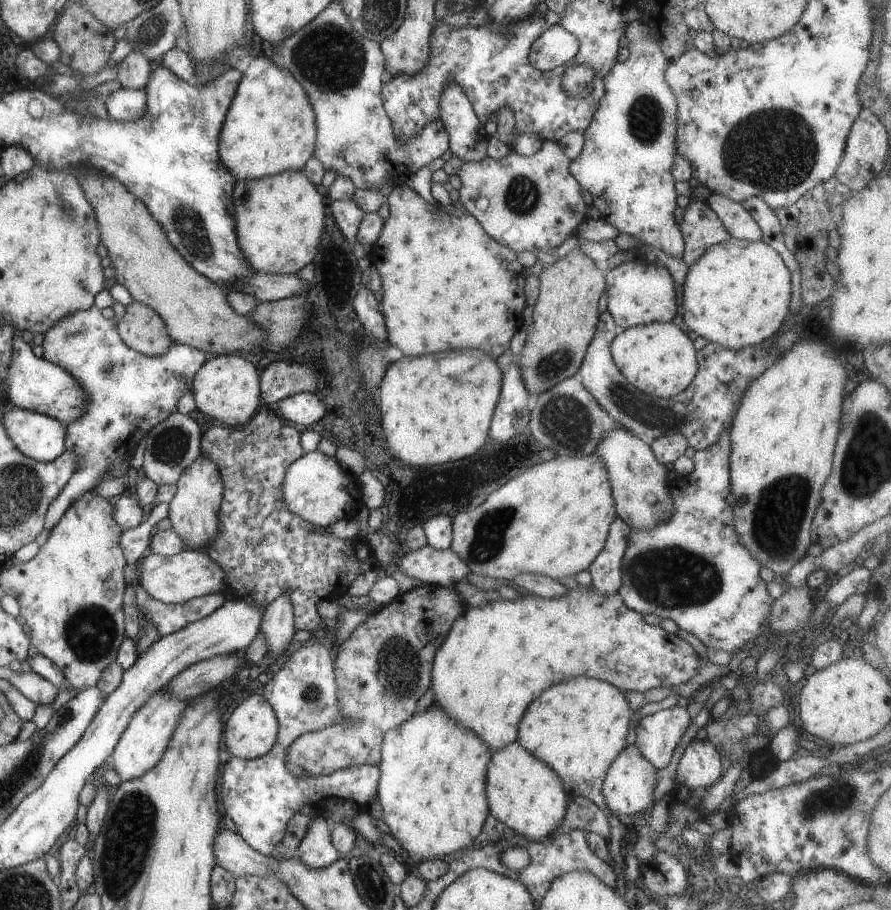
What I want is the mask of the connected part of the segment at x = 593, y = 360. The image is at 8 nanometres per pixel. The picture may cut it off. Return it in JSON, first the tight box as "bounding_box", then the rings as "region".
{"bounding_box":[578,310,785,452],"region":[[[606,310],[599,313],[595,332],[578,368],[581,384],[618,425],[645,441],[645,444],[650,445],[652,440],[666,434],[679,433],[687,441],[690,452],[707,448],[717,440],[719,433],[730,426],[741,393],[785,352],[780,351],[773,357],[764,348],[748,346],[728,349],[708,341],[703,348],[695,351],[697,372],[693,380],[681,392],[675,393],[675,396],[664,399],[648,395],[629,384],[615,366],[610,344],[621,331],[622,328],[615,324]]]}

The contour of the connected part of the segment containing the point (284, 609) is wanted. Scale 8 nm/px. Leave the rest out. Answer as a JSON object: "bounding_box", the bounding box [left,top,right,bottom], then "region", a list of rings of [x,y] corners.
{"bounding_box":[259,591,294,663],"region":[[[289,591],[279,594],[272,600],[263,611],[259,632],[265,636],[268,654],[271,663],[274,663],[279,656],[287,650],[287,646],[292,642],[294,627],[293,604],[289,598]]]}

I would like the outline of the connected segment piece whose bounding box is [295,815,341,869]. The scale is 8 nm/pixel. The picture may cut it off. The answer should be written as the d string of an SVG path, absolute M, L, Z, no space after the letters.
M310 816L306 833L296 848L297 857L304 865L320 869L341 858L330 840L329 821L321 816Z

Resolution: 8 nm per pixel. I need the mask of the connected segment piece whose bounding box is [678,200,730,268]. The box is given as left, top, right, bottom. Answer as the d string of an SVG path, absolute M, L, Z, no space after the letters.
M689 201L683 219L678 223L684 242L682 261L688 268L700 258L707 247L725 242L730 234L719 217L704 201Z

